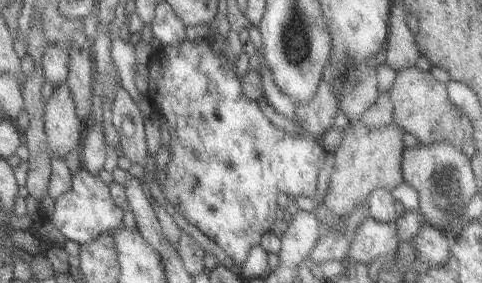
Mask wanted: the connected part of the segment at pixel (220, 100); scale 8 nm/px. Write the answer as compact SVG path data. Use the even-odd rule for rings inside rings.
M198 38L196 41L188 41L184 39L176 45L162 46L162 53L160 53L160 59L158 61L148 61L148 83L146 95L149 97L152 105L155 109L156 117L164 117L166 119L166 125L168 125L168 133L170 135L169 145L167 150L169 151L168 163L162 171L158 171L157 175L160 176L161 184L159 189L164 195L164 199L168 201L168 205L174 209L174 213L179 215L189 223L201 231L208 239L211 239L220 249L223 249L235 266L240 266L248 250L259 243L263 233L270 231L270 226L274 223L274 213L276 209L280 207L276 204L276 195L278 193L284 193L289 198L297 195L308 197L310 200L315 199L316 195L316 178L320 177L322 172L322 166L324 165L324 154L322 146L315 140L307 135L295 136L292 133L282 131L280 128L274 126L266 116L260 112L256 101L249 100L242 93L240 88L240 77L236 76L235 67L233 66L233 60L226 58L216 51L210 49L212 41L210 39Z

